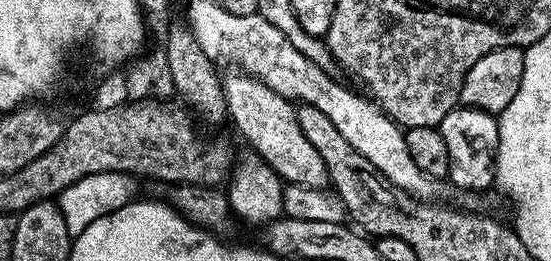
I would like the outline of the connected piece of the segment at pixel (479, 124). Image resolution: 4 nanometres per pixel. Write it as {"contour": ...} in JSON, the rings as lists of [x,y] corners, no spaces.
{"contour":[[[458,106],[452,108],[440,124],[443,142],[447,142],[449,155],[448,183],[457,188],[466,188],[469,192],[481,192],[484,188],[493,188],[497,171],[497,143],[499,130],[498,117],[492,112],[478,108]]]}

